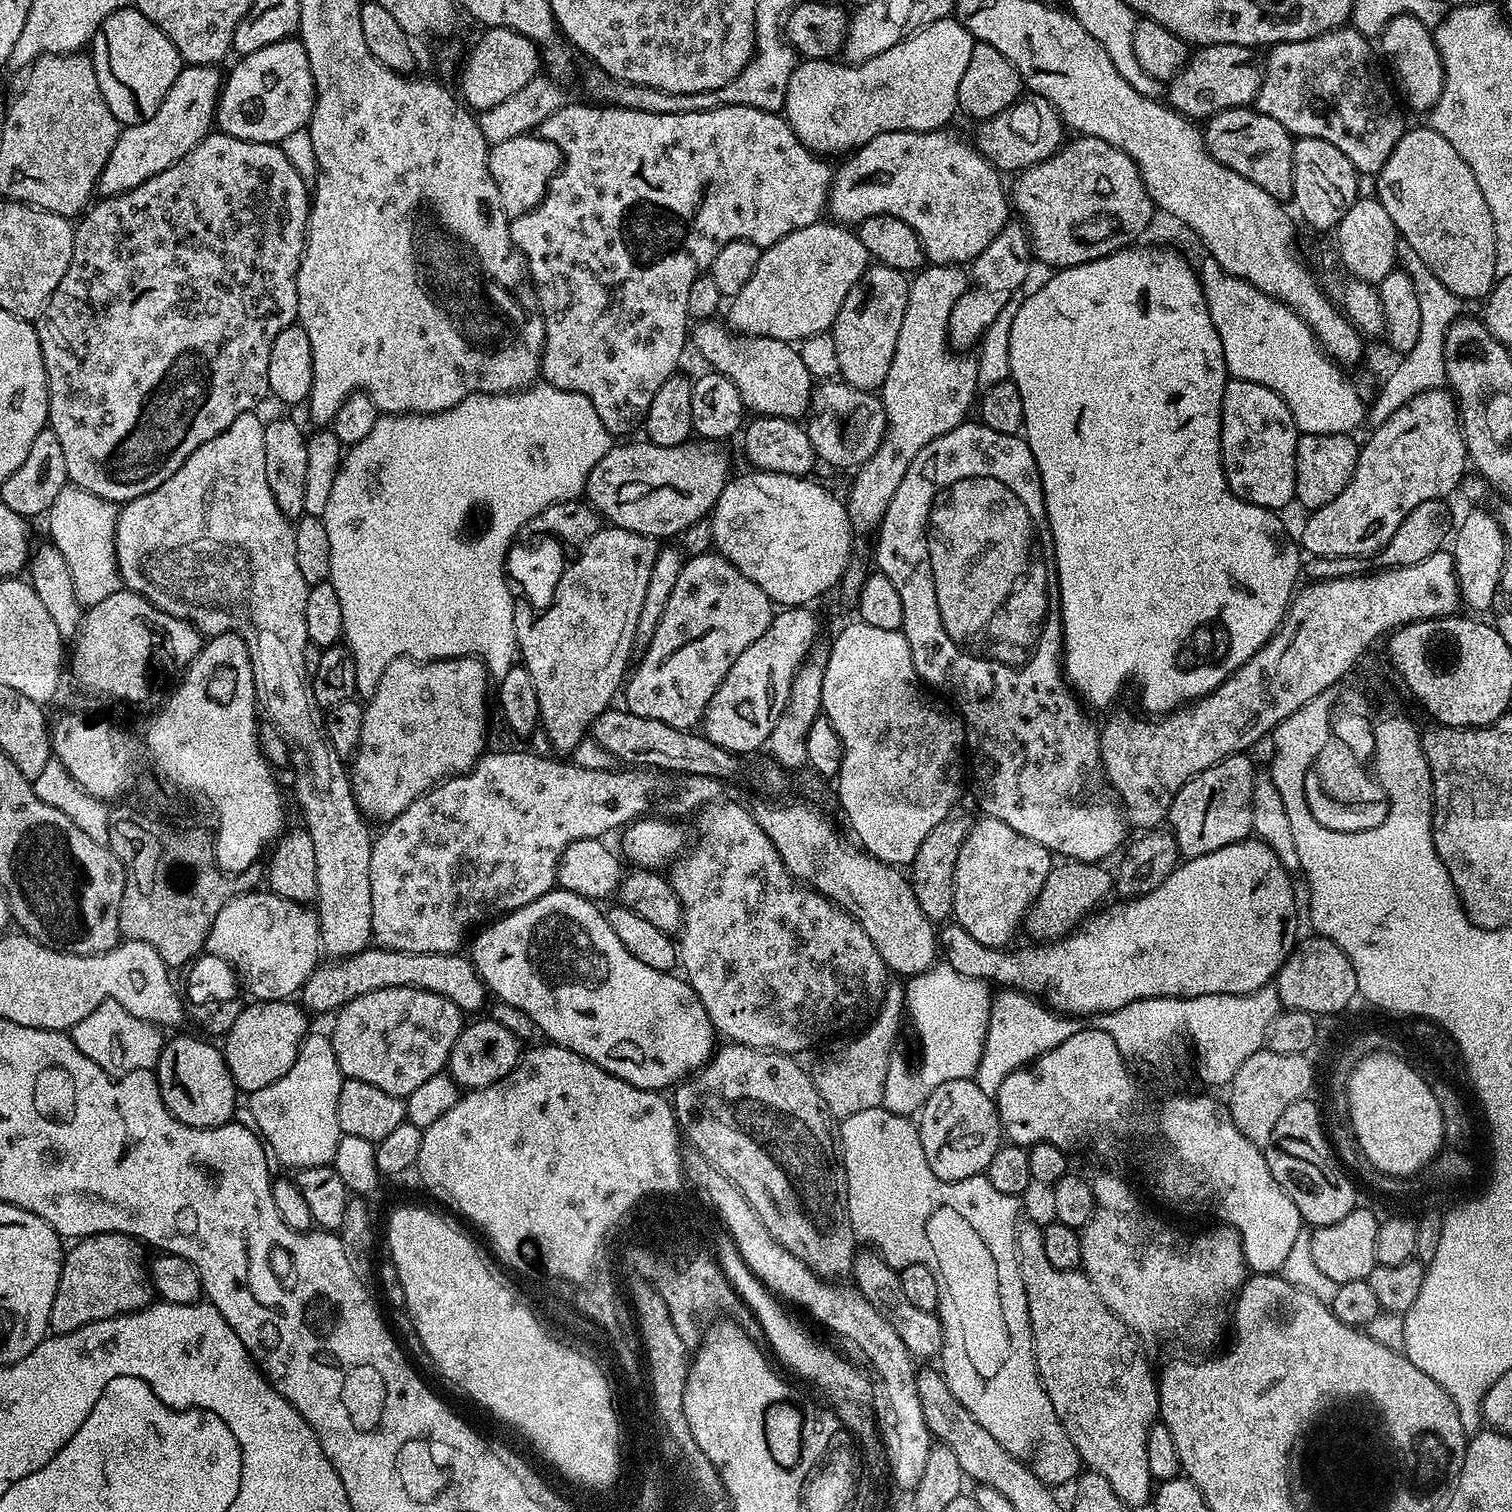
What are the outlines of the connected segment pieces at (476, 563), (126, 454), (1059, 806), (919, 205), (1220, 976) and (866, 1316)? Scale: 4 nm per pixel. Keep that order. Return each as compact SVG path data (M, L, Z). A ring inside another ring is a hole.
M536 382L530 390L518 392L479 392L470 394L450 410L441 412L405 412L403 414L380 414L374 422L374 430L362 438L362 442L351 445L343 453L340 469L334 478L334 487L330 490L330 502L326 502L323 522L326 534L330 537L330 582L338 594L342 605L343 639L352 652L356 671L356 691L367 698L374 694L386 666L399 656L408 656L412 660L450 660L454 656L474 656L479 658L493 677L499 678L510 670L518 660L516 631L514 630L514 610L517 601L512 601L512 592L508 589L509 575L506 561L516 535L523 524L527 525L542 510L563 500L575 500L584 496L584 487L590 478L590 470L602 462L602 458L614 446L614 438L602 426L594 402L577 392L556 388L547 382ZM472 504L486 505L486 511L492 512L490 523L479 529L480 536L464 540L468 508Z
M216 130L198 141L177 164L162 170L162 174L154 174L154 178L142 182L142 186L134 186L129 192L97 199L79 217L74 228L70 266L66 266L62 282L58 282L48 305L34 324L48 379L47 427L58 434L71 483L82 490L90 490L90 494L98 494L98 498L123 506L162 486L198 446L222 434L238 414L253 411L257 407L255 404L269 395L270 346L274 346L274 338L278 338L281 330L297 323L296 279L304 253L304 236L308 233L309 207L309 185L290 164L280 144L250 142Z
M979 422L959 424L954 430L934 438L917 454L914 462L910 462L910 470L906 470L902 486L898 486L874 539L875 567L886 574L890 582L894 582L894 590L898 590L902 598L902 631L906 642L910 642L910 654L916 673L925 685L933 689L941 688L953 700L951 703L964 722L966 752L970 757L970 788L972 784L972 792L980 803L979 811L985 816L998 818L998 822L1006 822L1010 830L1018 830L1018 834L1026 838L1034 838L1034 842L1046 846L1049 852L1060 858L1095 864L1107 861L1111 852L1119 853L1125 847L1130 831L1123 807L1107 791L1092 792L1089 796L1084 796L1084 791L1091 786L1092 779L1096 776L1096 768L1098 772L1101 767L1098 728L1088 721L1088 716L1084 713L1085 705L1078 699L1064 674L1064 627L1060 621L1060 587L1056 577L1054 546L1048 529L1038 466L1027 440L1020 434L998 434L998 430L990 430Z
M948 131L887 132L886 134L878 134L878 138L870 138L870 142L866 142L861 148L855 149L845 159L849 160L835 171L832 191L828 193L827 215L833 221L845 226L858 226L863 220L871 216L893 216L898 218L902 222L906 222L906 226L910 226L914 230L914 234L918 234L920 245L924 248L924 254L929 265L950 264L953 266L964 266L976 260L978 254L982 254L982 250L986 250L986 246L990 246L990 242L994 242L994 238L1004 229L1004 225L1009 223L1008 208L1010 212L1010 196L1006 191L1006 184L1004 188L1003 182L1000 181L1002 179L1001 173L980 153L975 143L971 139L963 140L956 132Z
M1249 838L1239 840L1239 842L1230 846L1222 846L1222 850L1214 850L1210 854L1193 856L1177 863L1176 868L1170 875L1157 888L1150 890L1144 896L1136 896L1120 902L1124 904L1109 903L1107 906L1093 912L1083 924L1069 932L1067 936L1061 936L1051 942L1040 942L1032 946L1036 948L1024 948L1021 952L1008 952L1012 950L982 946L976 938L966 932L964 927L957 924L948 924L944 926L946 927L944 930L941 929L940 944L943 953L944 950L946 952L946 956L944 956L945 963L958 971L958 974L964 974L966 977L978 977L990 982L1000 979L1006 983L1003 985L1015 986L1017 989L1039 994L1060 1014L1106 1012L1118 1008L1124 1010L1136 1000L1149 1000L1155 996L1217 996L1223 992L1241 996L1269 985L1284 964L1284 959L1288 957L1289 951L1295 948L1298 943L1293 885L1293 877L1283 868L1278 855L1274 854L1274 850L1270 848L1267 842L1259 838Z
M779 1246L771 1247L752 1248L749 1252L747 1249L746 1256L751 1263L752 1272L777 1296L799 1309L813 1325L821 1324L826 1331L853 1344L864 1354L863 1363L873 1373L876 1371L880 1375L881 1384L879 1382L875 1389L876 1422L885 1446L890 1480L900 1490L915 1489L922 1478L922 1470L926 1470L926 1458L930 1456L934 1437L926 1426L926 1418L922 1418L922 1402L918 1402L916 1385L918 1368L917 1365L912 1365L915 1364L914 1358L906 1350L906 1342L898 1338L894 1326L890 1326L890 1322L886 1322L886 1318L882 1318L882 1314L878 1314L878 1310L870 1306L868 1299L857 1288L849 1285L847 1288L844 1282L821 1278L794 1254L790 1254L790 1250Z

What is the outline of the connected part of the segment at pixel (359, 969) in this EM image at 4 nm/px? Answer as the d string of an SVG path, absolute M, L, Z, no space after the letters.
M369 946L363 948L358 954L333 959L332 964L321 963L310 974L310 978L305 982L302 989L302 1004L309 1013L329 1012L335 1013L344 1004L350 1002L359 995L369 994L371 991L382 990L383 987L414 987L424 991L432 991L441 995L442 998L454 1002L461 1012L469 1014L476 1012L484 1004L484 999L489 999L490 993L484 986L484 980L478 970L472 965L471 959L467 955L447 952L446 954L418 954L417 952L391 952L388 948L379 946Z

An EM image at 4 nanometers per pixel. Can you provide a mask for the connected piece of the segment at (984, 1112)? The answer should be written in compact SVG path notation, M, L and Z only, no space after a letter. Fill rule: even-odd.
M972 1078L942 1082L942 1086L933 1090L918 1113L918 1127L922 1150L925 1151L930 1168L944 1181L968 1180L985 1173L1002 1143L996 1101L993 1097L982 1094Z

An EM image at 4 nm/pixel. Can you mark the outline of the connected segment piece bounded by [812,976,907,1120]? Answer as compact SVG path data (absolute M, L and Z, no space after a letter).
M889 977L884 996L875 1016L869 1021L864 1034L852 1041L844 1054L813 1071L816 1089L822 1094L828 1112L838 1120L883 1105L886 1071L894 1054L894 1042L900 1032L902 1018L906 1016L907 985L901 977Z

